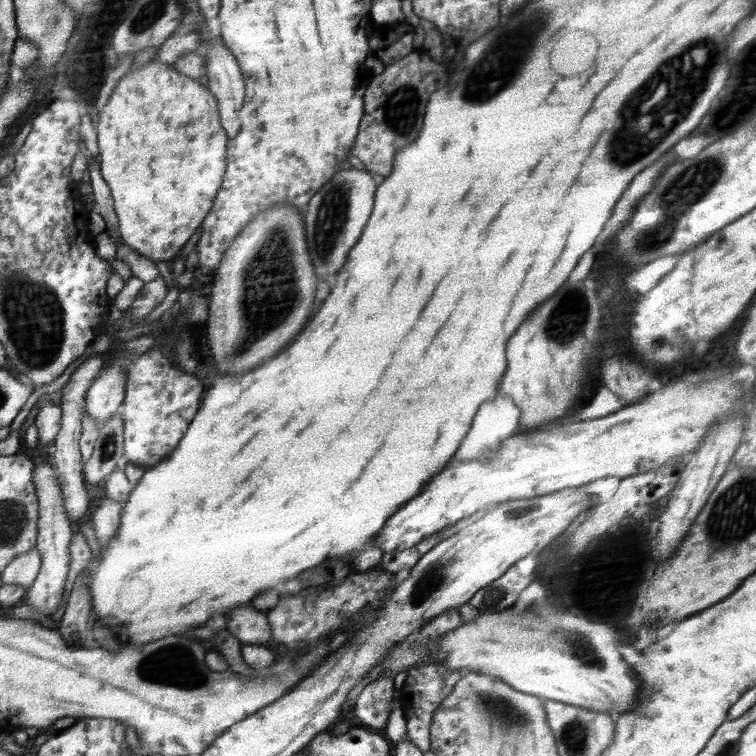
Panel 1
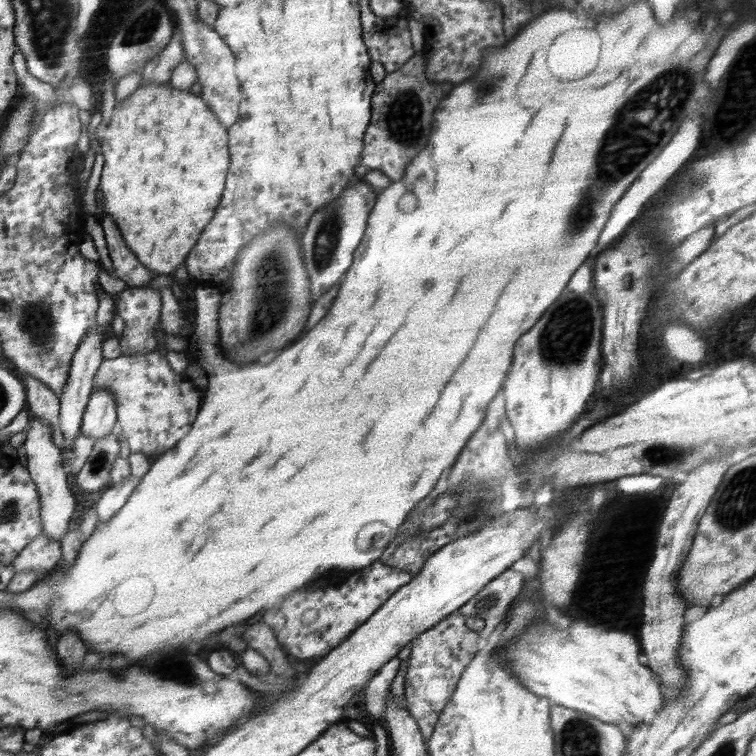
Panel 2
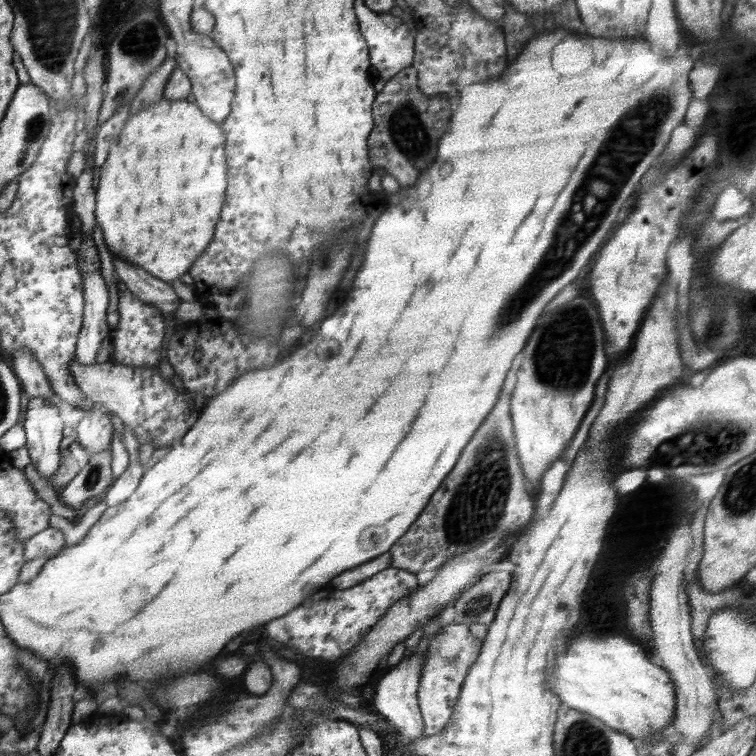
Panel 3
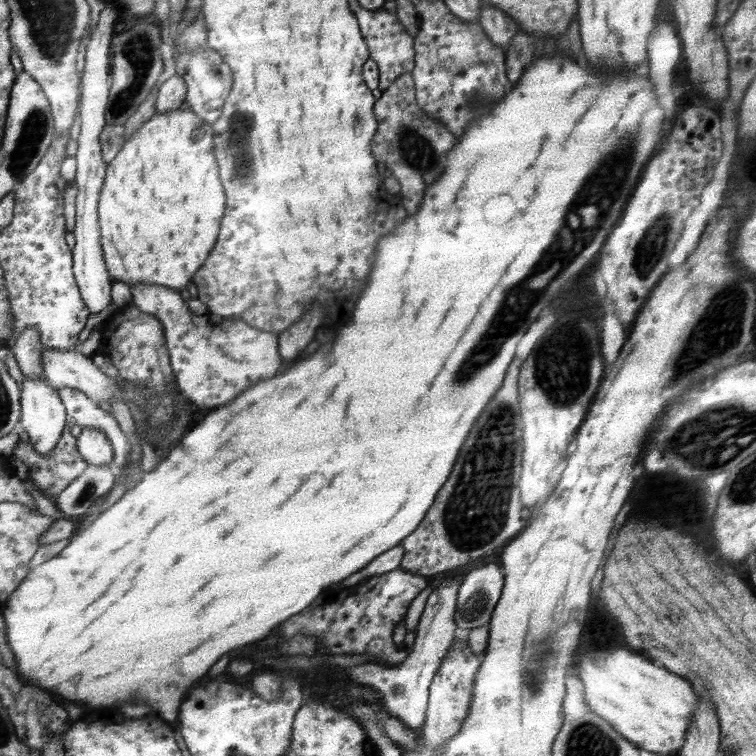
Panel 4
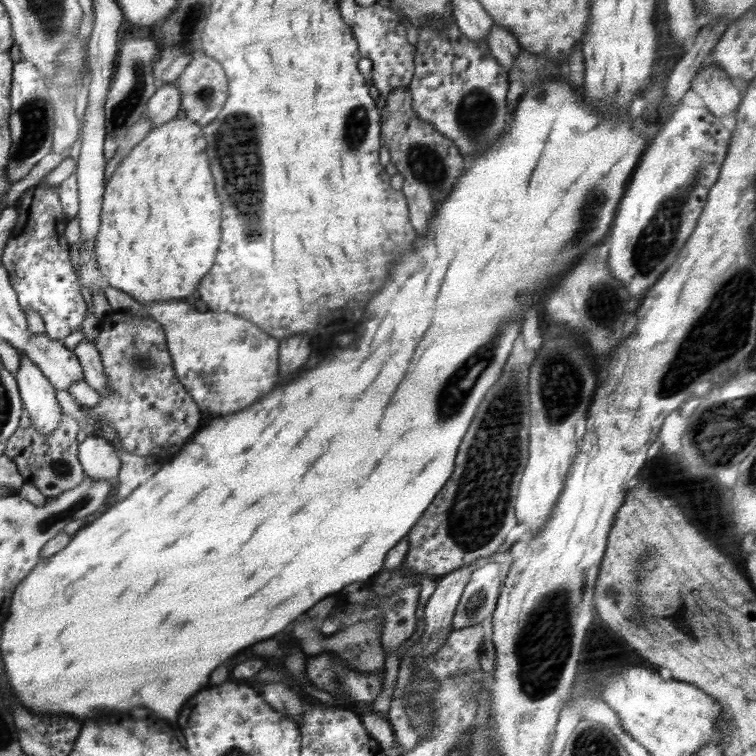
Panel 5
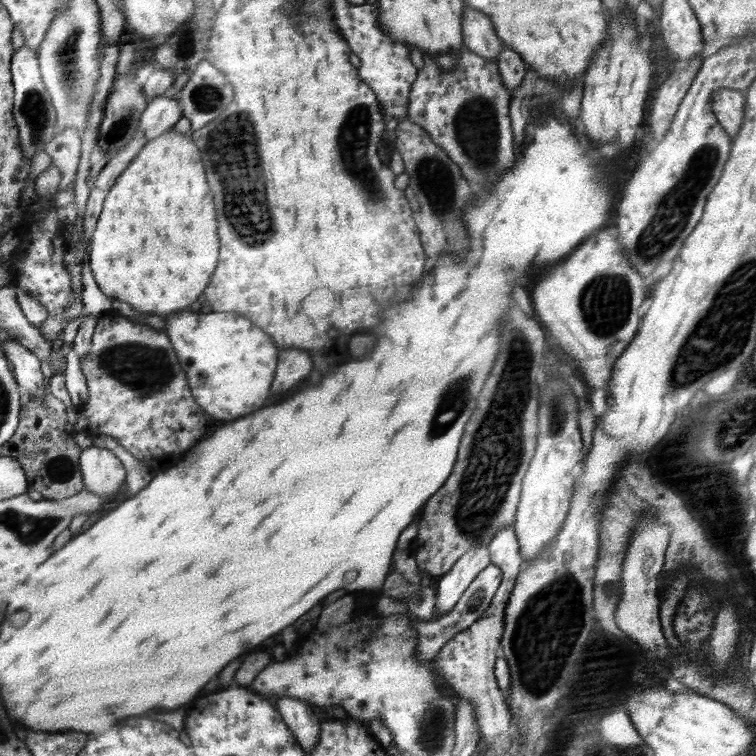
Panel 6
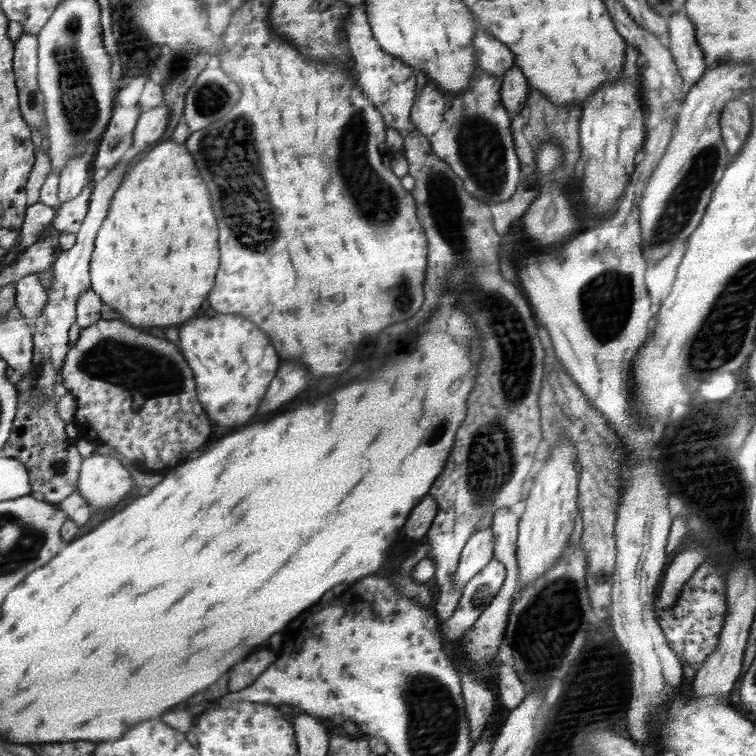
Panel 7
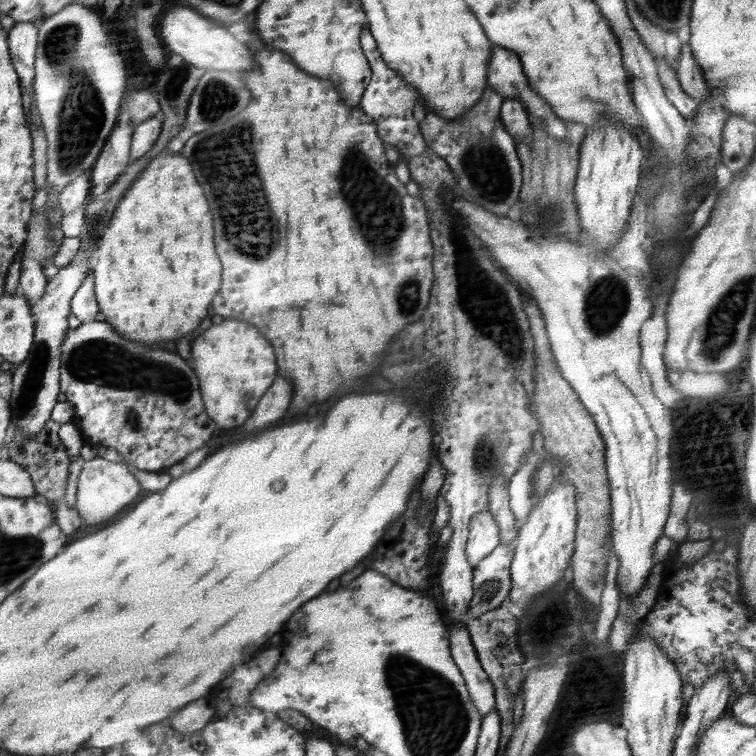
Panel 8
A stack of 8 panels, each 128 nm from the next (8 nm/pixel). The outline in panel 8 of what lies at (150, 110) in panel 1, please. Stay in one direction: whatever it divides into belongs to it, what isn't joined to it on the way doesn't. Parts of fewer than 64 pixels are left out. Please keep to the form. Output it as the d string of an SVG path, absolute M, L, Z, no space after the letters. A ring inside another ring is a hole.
M166 148L142 170L116 206L116 212L112 213L110 223L99 237L93 258L92 274L98 307L105 321L125 339L148 344L178 342L200 324L220 288L222 264L214 250L214 226L208 200L194 178L190 162L182 154Z

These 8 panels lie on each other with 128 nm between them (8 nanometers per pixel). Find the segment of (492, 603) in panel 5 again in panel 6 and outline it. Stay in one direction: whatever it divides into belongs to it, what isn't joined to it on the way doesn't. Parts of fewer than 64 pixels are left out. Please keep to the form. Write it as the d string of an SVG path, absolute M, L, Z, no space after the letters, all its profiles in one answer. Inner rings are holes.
M491 563L471 582L464 591L463 596L459 598L458 604L455 605L455 608L450 613L444 614L439 619L435 618L429 621L416 620L414 626L416 631L419 632L419 646L416 647L416 656L419 656L420 662L432 661L436 654L439 654L439 651L443 649L444 645L452 640L452 637L474 625L490 608L491 602L494 600L502 582L503 569Z

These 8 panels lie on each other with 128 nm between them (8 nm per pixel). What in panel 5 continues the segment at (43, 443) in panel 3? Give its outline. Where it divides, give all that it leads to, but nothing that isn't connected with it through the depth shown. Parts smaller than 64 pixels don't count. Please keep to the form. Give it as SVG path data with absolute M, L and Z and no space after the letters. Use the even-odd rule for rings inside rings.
M23 353L20 369L14 377L19 380L24 410L28 412L34 430L40 435L52 435L63 414L54 386L51 386L38 366Z

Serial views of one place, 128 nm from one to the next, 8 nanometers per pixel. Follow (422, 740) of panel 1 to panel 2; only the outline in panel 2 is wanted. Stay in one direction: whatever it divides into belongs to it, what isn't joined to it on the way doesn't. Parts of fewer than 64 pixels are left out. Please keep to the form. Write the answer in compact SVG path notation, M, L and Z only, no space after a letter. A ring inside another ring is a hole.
M458 611L444 617L442 621L411 642L412 653L408 660L407 678L404 679L404 701L425 740L432 736L442 709L454 693L464 669L479 652L482 642L484 642L483 634L470 630L466 618Z

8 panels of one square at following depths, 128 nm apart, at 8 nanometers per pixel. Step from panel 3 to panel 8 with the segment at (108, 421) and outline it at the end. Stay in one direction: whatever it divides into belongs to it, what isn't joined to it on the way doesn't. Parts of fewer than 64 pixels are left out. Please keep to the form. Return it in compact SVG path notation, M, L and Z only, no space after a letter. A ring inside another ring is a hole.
M96 456L83 464L77 481L75 509L86 524L102 524L120 512L126 504L130 504L140 494L140 486L136 478L126 470L126 464L106 460Z

